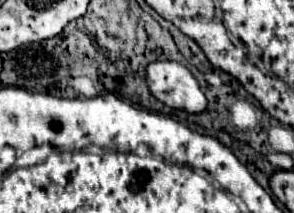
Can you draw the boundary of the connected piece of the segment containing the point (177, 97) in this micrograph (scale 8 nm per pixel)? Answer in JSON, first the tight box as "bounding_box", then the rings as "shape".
{"bounding_box":[146,62,208,114],"shape":[[[154,62],[146,72],[150,92],[170,108],[200,114],[208,100],[190,70],[178,62]]]}

